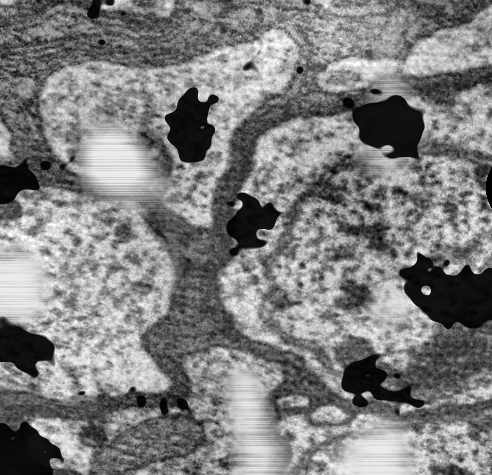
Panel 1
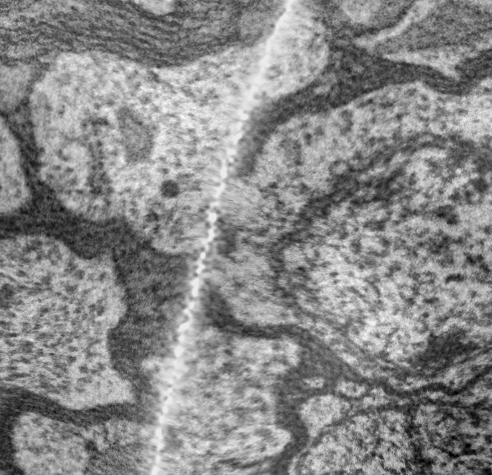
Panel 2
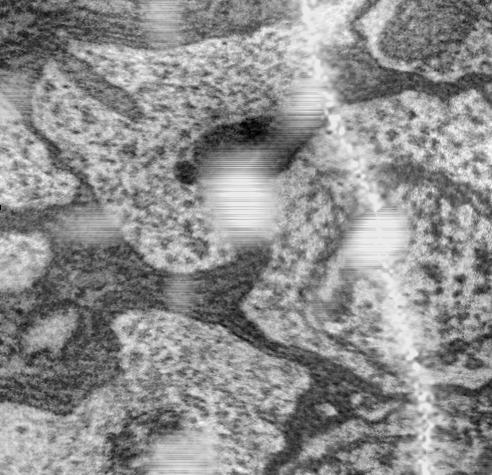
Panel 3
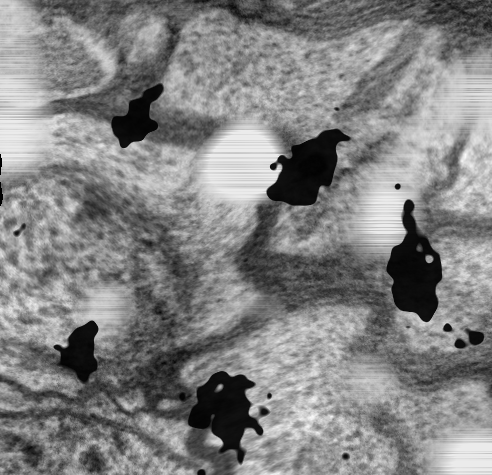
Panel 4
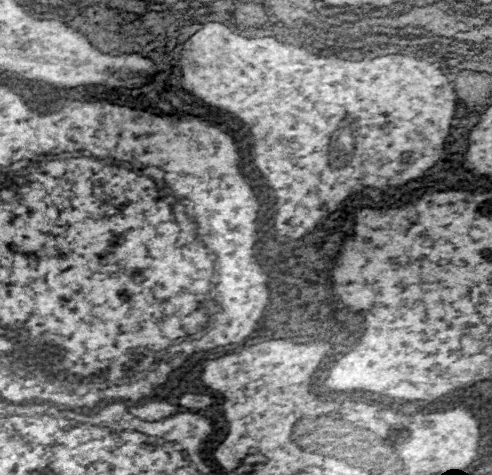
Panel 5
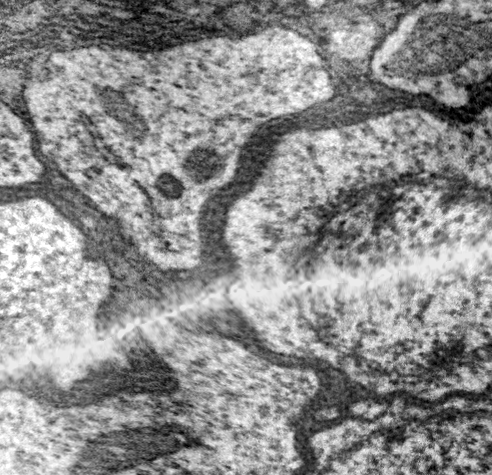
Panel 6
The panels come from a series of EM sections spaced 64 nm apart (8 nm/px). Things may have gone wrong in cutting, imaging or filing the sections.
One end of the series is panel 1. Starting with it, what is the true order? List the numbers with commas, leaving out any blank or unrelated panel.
1, 5, 2, 6, 4, 3

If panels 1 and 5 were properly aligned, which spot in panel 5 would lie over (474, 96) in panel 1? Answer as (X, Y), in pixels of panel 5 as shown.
(17, 96)

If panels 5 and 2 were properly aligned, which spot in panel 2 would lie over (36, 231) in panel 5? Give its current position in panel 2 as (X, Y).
(462, 214)

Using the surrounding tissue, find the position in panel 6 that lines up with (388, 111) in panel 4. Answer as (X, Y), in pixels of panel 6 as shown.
(98, 116)

